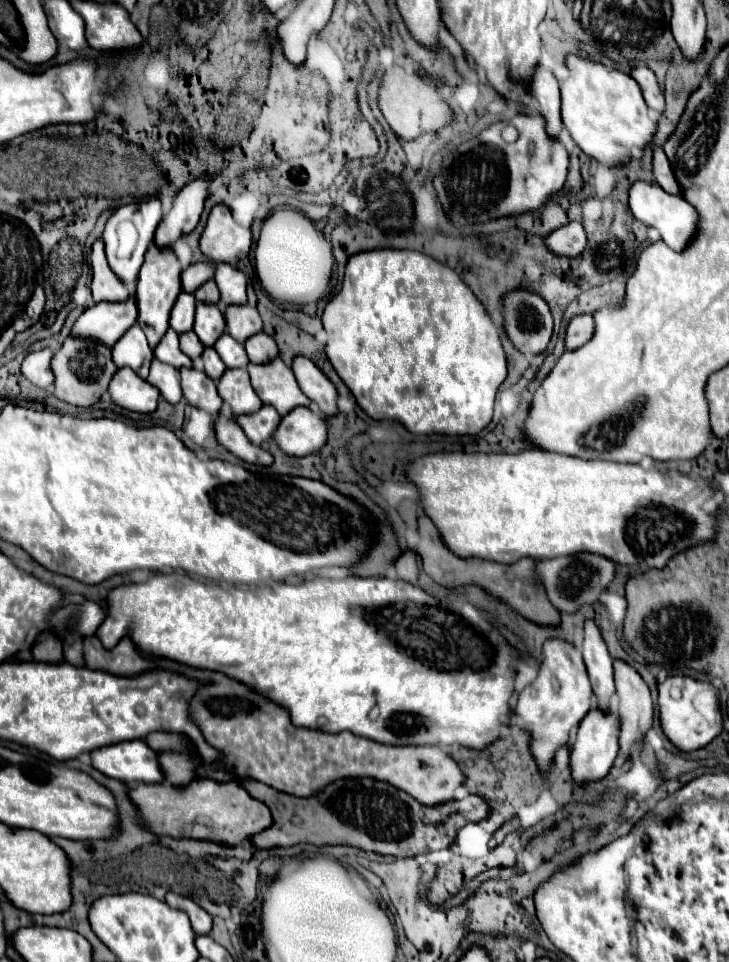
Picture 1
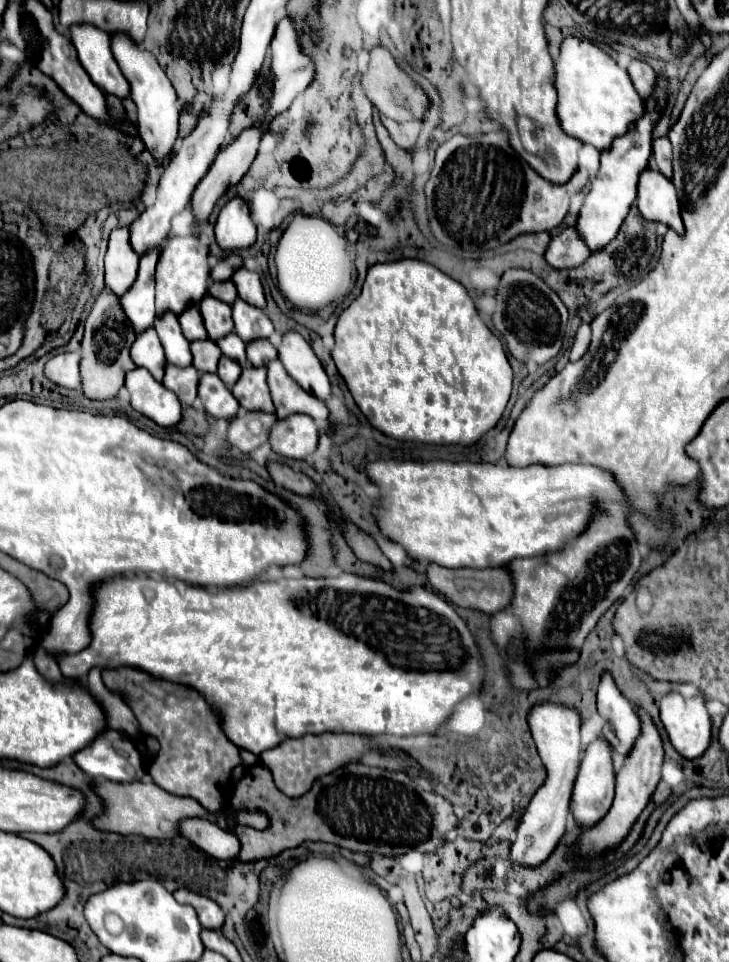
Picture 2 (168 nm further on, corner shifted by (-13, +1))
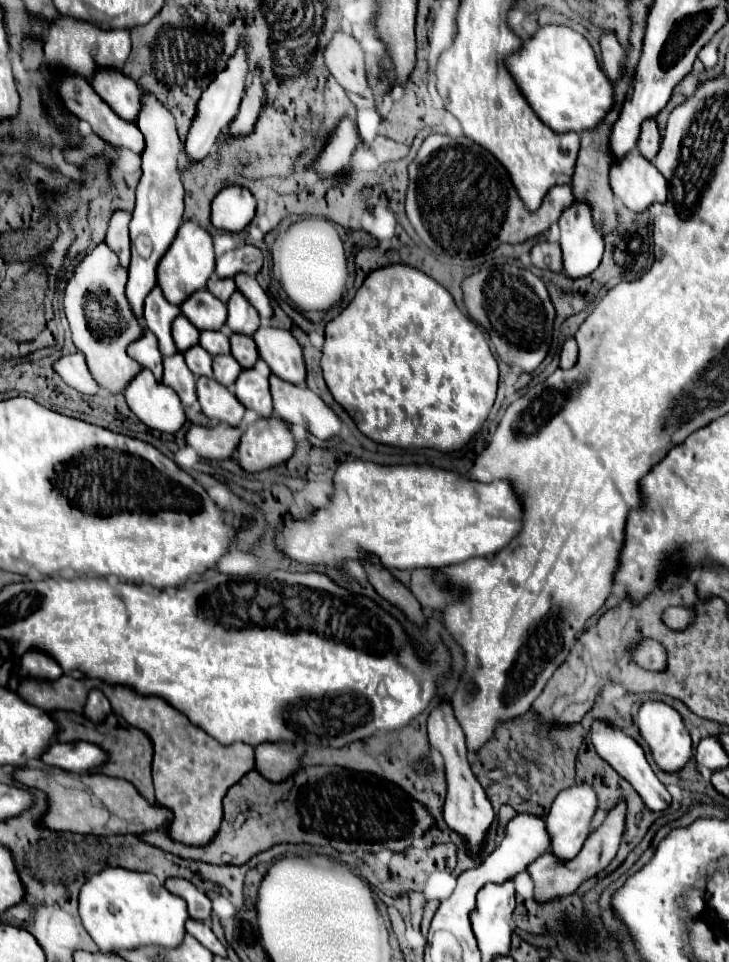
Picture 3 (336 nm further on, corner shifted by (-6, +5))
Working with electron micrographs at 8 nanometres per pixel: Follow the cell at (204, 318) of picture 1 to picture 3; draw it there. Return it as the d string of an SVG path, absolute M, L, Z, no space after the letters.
M207 289L189 295L189 299L179 305L179 309L199 331L219 331L227 321L225 303L221 303Z

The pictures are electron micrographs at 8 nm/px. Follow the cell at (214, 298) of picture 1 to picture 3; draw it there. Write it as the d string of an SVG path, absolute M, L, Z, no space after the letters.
M213 275L213 279L209 279L209 283L207 283L207 289L209 289L217 299L221 299L223 303L227 303L229 297L233 295L233 291L235 291L237 287L235 287L235 281L233 281L233 279L219 279L217 275Z

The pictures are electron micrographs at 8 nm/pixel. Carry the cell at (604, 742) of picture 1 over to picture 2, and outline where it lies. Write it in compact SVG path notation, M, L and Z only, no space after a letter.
M596 737L586 747L584 759L580 763L578 777L574 783L574 795L572 795L572 801L574 801L572 813L574 813L576 825L594 825L596 821L600 821L608 813L612 799L614 799L614 781L616 781L612 755L614 755L614 749L604 737Z

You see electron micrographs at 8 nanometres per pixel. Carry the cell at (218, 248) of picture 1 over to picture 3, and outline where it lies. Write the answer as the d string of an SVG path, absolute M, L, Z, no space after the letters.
M229 185L221 189L213 199L211 223L217 229L225 229L231 233L241 231L253 219L255 207L257 207L257 201L247 187Z

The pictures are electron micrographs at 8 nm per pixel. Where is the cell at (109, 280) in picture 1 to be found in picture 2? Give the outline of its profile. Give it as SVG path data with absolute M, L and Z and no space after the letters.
M128 227L110 233L106 251L106 287L114 295L124 295L138 275L138 255L128 243Z

